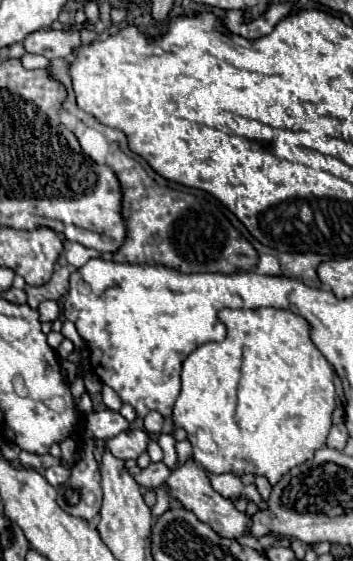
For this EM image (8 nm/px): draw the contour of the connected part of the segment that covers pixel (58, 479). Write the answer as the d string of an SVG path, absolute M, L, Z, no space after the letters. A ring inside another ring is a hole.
M51 466L49 470L45 470L45 478L49 480L51 486L61 486L69 480L69 468L67 466ZM49 476L49 478L47 478Z

